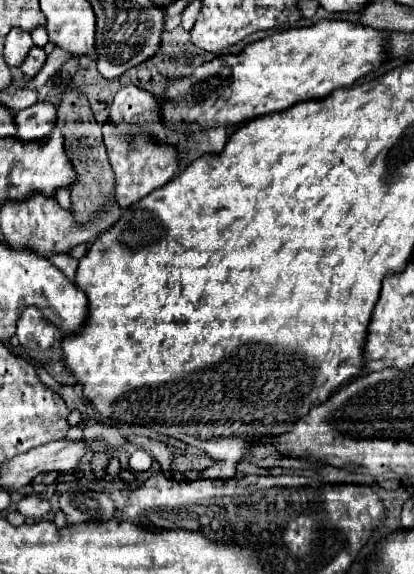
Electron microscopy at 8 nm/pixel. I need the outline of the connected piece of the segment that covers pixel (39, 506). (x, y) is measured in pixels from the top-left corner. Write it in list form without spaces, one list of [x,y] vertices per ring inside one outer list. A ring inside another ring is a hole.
[[[36,494],[32,496],[24,496],[18,504],[16,504],[18,512],[24,514],[24,516],[30,516],[30,518],[44,518],[50,514],[50,504],[42,498],[38,498]]]

